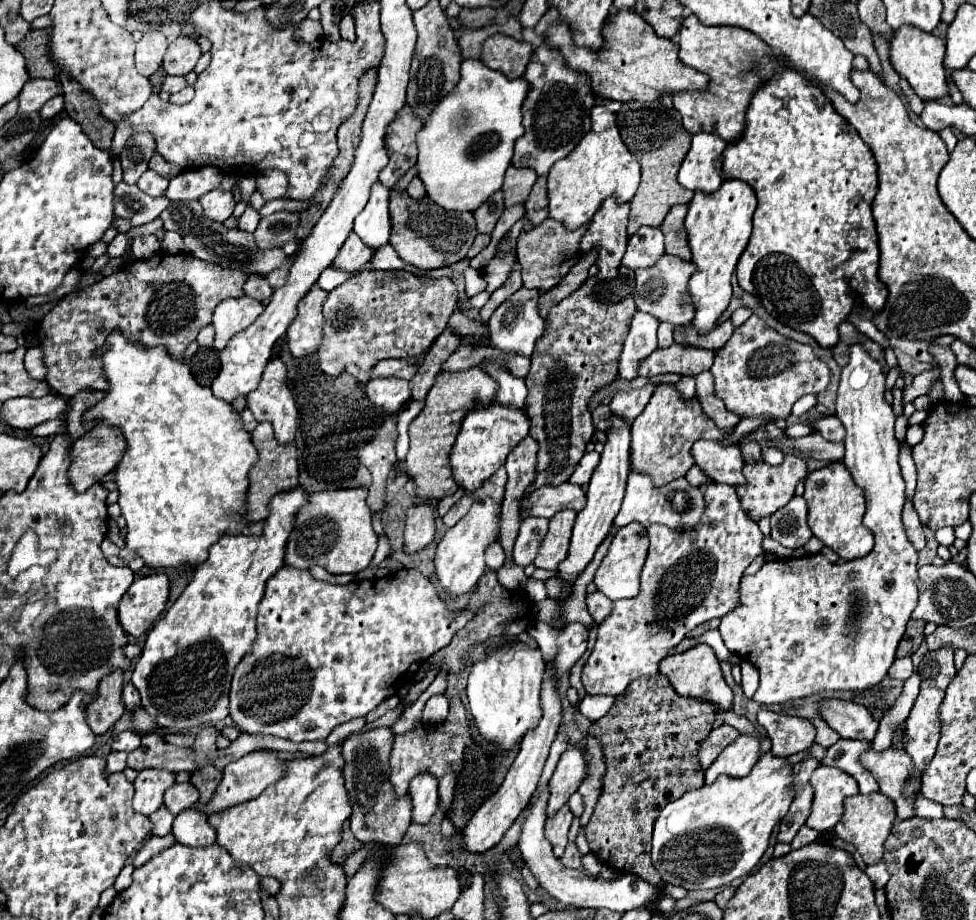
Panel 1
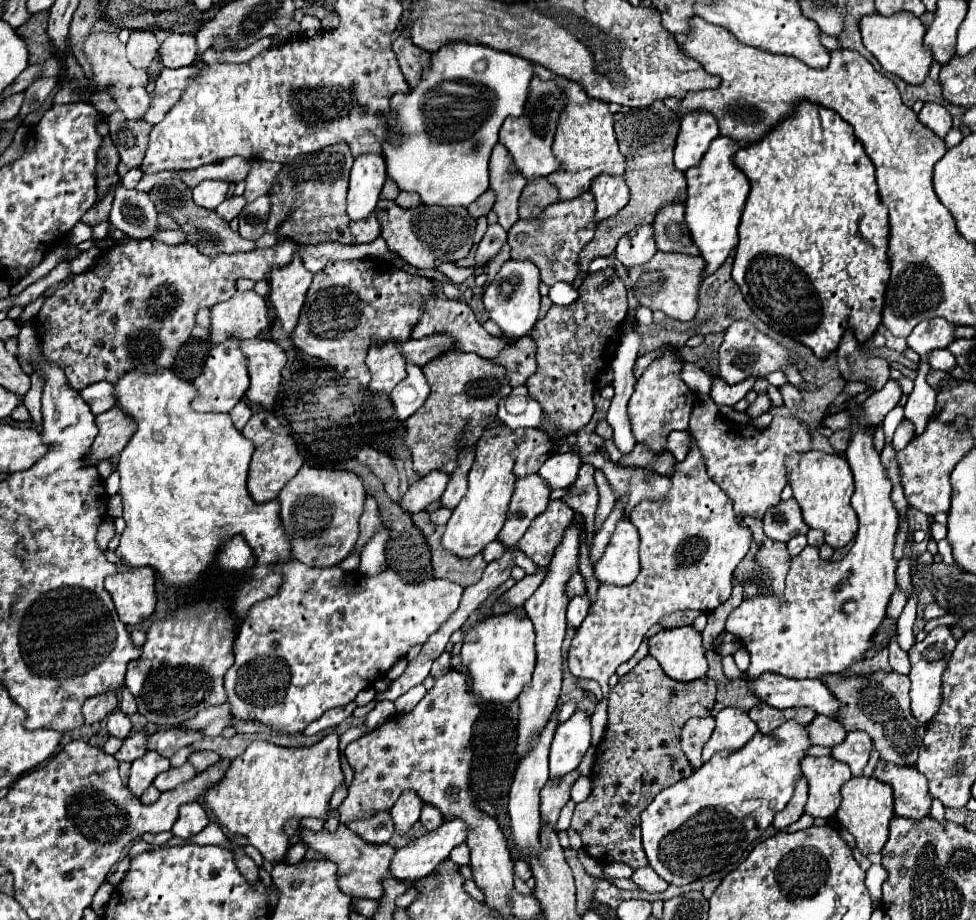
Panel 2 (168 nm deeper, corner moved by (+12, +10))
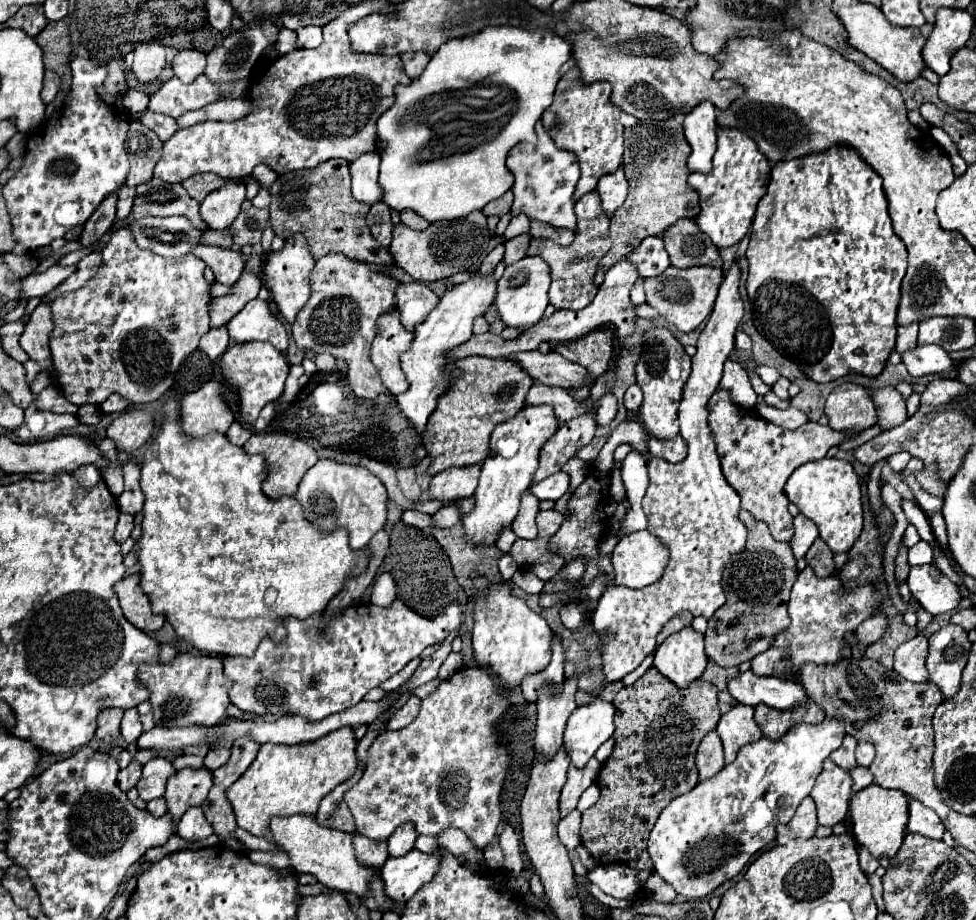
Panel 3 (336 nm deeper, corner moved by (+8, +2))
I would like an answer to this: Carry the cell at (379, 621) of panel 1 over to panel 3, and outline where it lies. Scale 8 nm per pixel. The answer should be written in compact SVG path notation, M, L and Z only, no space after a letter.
M394 600L390 608L378 608L374 604L358 604L344 610L340 616L332 618L326 626L326 634L322 636L322 614L312 616L308 620L288 618L286 630L288 638L282 644L274 644L270 638L258 646L252 658L228 658L222 660L224 674L230 676L232 688L230 700L244 712L256 714L278 714L290 710L294 714L306 716L308 720L324 720L324 716L342 712L344 708L352 708L358 704L372 688L380 686L384 680L400 672L410 660L422 654L424 648L442 642L452 630L456 630L462 622L462 608L460 604L452 602L440 616L428 620L416 612L412 612L402 600Z

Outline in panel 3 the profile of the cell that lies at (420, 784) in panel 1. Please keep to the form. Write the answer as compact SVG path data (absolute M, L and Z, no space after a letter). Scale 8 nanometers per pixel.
M402 824L402 826L396 828L396 832L388 838L390 856L398 858L398 856L408 854L408 852L414 848L414 840L416 840L418 834L416 834L412 828L414 828L412 824Z

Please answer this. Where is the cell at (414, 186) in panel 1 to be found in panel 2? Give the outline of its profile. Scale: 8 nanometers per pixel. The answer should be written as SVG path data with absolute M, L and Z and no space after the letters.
M400 192L396 204L402 208L414 208L420 204L420 196L416 196L416 192Z

